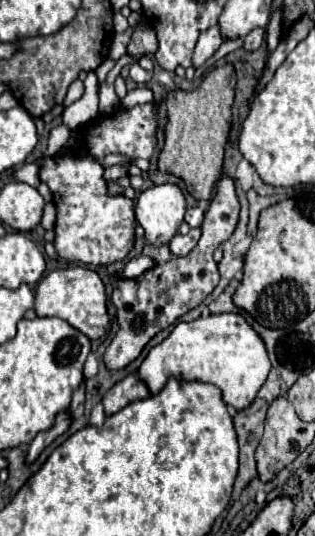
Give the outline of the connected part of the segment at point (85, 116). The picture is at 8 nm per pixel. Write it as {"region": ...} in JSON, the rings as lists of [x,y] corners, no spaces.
{"region":[[[89,71],[85,77],[85,93],[79,101],[75,101],[73,105],[69,105],[63,111],[63,123],[69,129],[81,129],[85,127],[91,119],[95,119],[99,115],[97,111],[97,91],[99,91],[99,81],[94,71]]]}

